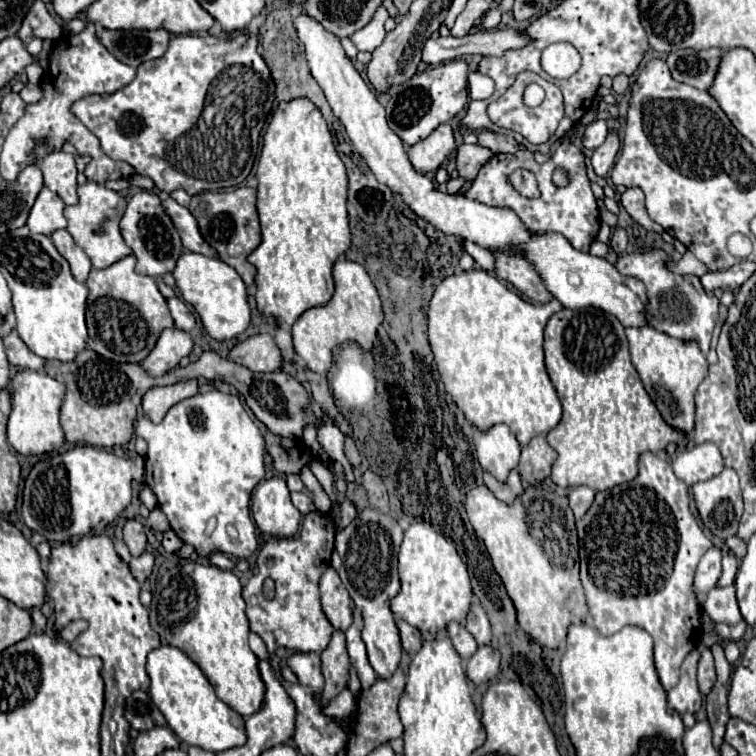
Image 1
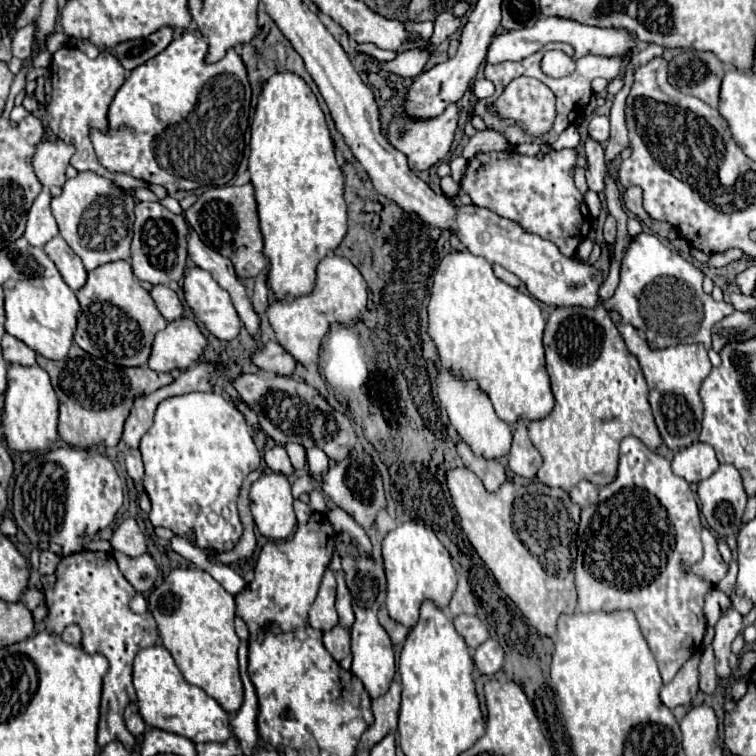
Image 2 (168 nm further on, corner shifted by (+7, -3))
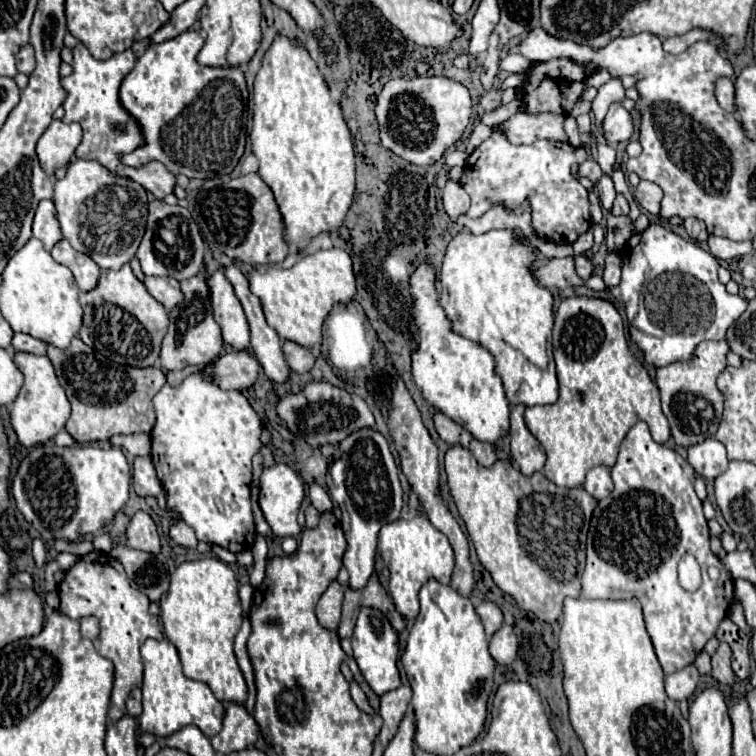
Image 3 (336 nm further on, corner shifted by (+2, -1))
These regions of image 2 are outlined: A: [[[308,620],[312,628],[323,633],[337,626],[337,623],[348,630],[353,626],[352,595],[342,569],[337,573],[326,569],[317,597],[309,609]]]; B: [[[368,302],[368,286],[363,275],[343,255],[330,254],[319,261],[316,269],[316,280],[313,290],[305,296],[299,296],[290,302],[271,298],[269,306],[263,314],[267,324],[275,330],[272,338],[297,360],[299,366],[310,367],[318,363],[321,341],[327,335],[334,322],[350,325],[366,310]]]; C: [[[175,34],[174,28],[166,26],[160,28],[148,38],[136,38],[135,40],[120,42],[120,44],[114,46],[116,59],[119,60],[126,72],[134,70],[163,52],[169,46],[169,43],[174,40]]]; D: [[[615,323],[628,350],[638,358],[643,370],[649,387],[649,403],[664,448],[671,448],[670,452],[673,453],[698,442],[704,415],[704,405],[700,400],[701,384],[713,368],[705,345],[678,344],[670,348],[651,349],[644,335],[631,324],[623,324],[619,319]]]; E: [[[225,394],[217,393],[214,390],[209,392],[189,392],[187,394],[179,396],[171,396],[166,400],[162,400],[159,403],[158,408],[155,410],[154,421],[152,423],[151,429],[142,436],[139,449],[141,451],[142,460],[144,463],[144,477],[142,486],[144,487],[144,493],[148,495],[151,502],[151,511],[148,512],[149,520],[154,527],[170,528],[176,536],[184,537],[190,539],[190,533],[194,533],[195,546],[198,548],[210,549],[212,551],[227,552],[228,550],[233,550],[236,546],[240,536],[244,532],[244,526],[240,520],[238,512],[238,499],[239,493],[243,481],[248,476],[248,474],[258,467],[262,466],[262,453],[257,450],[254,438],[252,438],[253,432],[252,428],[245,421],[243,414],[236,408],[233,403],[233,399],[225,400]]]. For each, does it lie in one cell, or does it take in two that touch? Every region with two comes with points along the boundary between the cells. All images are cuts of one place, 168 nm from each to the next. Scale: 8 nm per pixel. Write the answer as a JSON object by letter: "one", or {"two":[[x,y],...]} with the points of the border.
{"A":{"two":[[335,573],[335,608],[339,622]]},"B":"one","C":"one","D":"one","E":"one"}

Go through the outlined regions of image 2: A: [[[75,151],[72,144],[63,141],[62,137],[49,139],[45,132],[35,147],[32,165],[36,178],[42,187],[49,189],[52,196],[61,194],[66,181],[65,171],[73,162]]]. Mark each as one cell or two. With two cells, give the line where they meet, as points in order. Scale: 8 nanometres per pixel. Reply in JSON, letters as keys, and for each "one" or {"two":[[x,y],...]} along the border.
{"A":"one"}

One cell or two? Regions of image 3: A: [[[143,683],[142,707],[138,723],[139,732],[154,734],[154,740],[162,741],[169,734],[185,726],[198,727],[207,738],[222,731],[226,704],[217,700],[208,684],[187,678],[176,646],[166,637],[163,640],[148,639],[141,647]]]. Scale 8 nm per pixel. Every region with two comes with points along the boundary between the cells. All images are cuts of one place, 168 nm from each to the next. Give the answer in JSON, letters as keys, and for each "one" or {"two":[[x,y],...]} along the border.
{"A":"one"}

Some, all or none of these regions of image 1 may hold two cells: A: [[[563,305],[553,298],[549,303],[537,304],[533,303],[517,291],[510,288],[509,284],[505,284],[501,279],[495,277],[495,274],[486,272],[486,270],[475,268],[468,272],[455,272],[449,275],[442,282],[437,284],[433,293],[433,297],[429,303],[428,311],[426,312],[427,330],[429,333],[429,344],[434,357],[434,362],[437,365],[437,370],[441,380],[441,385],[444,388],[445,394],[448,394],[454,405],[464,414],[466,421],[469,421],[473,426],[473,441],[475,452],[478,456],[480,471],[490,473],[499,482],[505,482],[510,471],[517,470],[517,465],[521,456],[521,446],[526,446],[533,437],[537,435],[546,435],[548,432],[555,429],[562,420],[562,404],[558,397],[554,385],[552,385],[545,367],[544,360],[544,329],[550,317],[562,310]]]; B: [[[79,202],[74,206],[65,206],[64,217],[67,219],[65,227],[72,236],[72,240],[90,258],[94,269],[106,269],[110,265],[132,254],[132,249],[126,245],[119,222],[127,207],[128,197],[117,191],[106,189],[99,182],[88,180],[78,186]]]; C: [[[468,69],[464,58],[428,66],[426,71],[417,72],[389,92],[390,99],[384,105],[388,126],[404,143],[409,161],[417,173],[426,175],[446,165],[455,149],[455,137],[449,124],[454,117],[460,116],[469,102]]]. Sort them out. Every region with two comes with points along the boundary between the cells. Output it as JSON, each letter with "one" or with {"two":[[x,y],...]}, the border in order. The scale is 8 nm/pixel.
{"A":{"two":[[473,428],[484,431],[494,424],[503,423],[521,445]]},"B":"one","C":{"two":[[448,124],[439,124],[422,140],[406,148]]}}

